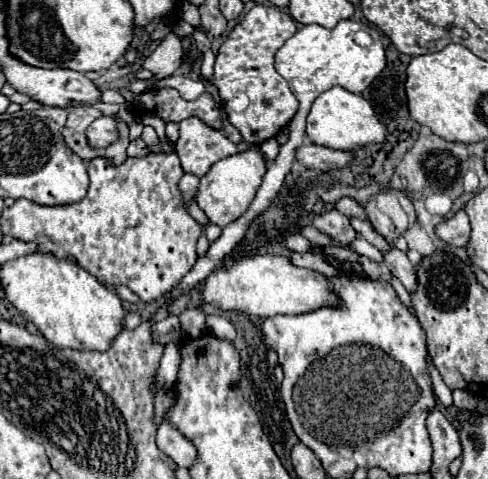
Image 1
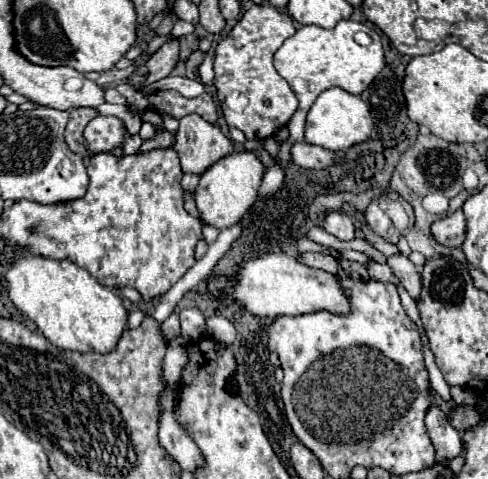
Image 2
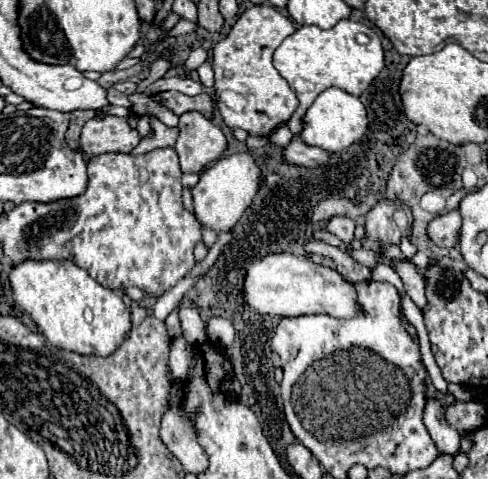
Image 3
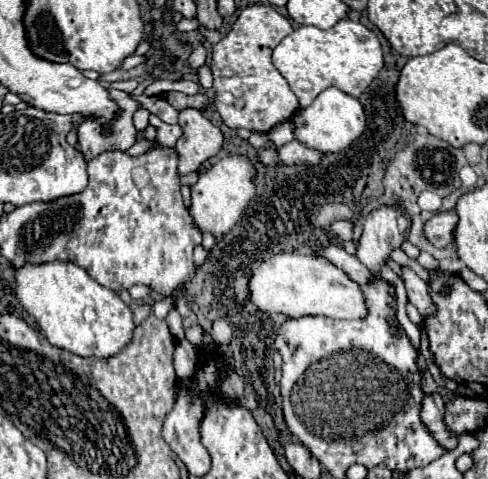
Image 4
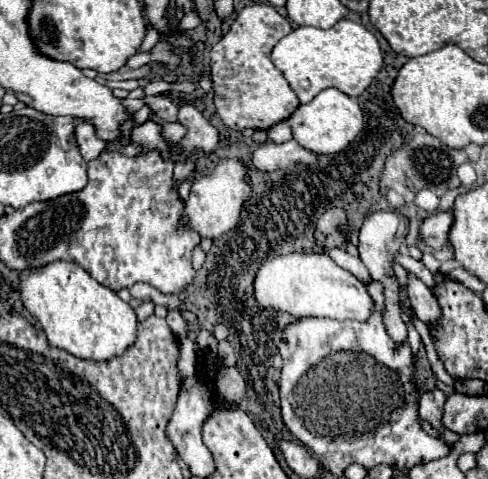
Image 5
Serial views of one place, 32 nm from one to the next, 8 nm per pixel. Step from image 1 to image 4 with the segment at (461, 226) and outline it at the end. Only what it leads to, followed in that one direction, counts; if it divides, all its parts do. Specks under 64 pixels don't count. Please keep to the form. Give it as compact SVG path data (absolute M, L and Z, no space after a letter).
M454 210L438 212L424 224L424 236L434 248L452 246L452 232L456 228L458 216Z

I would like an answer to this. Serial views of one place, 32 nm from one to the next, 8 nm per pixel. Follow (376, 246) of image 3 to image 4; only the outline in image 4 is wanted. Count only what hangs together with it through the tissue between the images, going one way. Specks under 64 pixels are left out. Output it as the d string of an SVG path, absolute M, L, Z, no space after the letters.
M378 208L364 218L356 256L374 278L380 278L380 270L386 266L390 252L394 248L400 248L400 244L404 242L398 232L396 218L396 208Z

